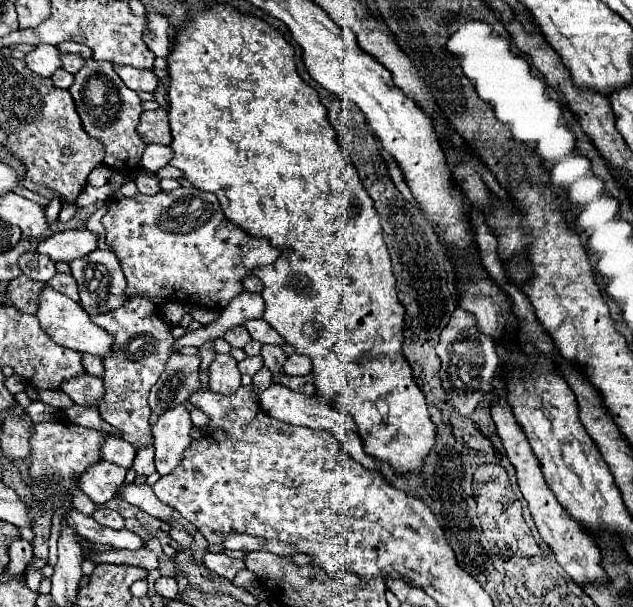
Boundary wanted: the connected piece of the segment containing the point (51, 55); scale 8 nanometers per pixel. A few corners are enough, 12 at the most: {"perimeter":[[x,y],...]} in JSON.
{"perimeter":[[39,44],[25,64],[39,76],[61,68],[59,50]]}

